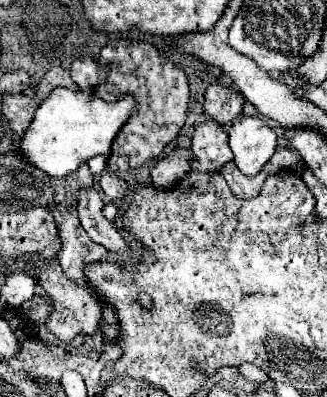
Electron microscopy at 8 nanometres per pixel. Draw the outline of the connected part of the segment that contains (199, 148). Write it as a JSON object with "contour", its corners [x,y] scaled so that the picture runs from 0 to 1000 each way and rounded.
{"contour":[[[648,302],[593,322],[587,388],[596,406],[584,411],[584,428],[606,433],[661,433],[716,401],[694,335]]]}

